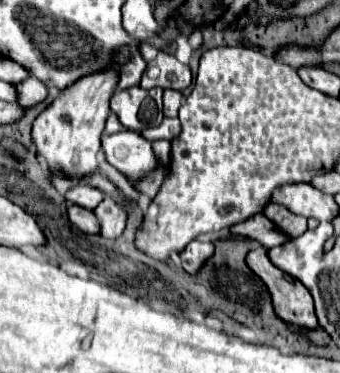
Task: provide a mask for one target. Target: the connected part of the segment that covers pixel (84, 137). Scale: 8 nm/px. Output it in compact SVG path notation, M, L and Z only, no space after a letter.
M119 47L107 69L89 73L77 79L69 89L61 89L59 97L35 119L33 123L33 143L37 151L47 159L49 171L55 177L65 179L79 179L93 171L97 171L97 153L101 147L101 133L105 121L111 113L109 101L117 89L121 65L127 63L131 57L129 47Z

